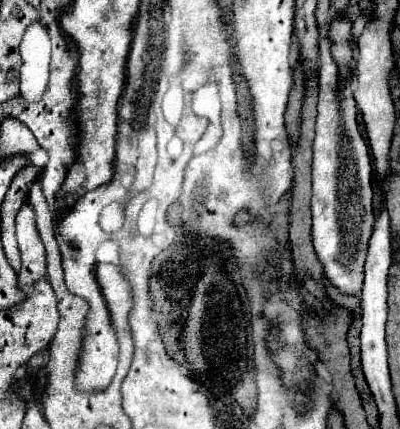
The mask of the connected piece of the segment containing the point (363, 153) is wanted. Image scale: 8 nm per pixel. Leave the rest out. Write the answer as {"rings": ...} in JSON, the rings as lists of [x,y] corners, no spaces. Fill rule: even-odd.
{"rings":[[[327,37],[321,39],[321,55],[319,55],[319,97],[317,97],[317,127],[315,127],[315,141],[313,141],[313,197],[311,197],[311,239],[317,253],[317,259],[323,265],[325,277],[331,281],[345,295],[359,295],[363,289],[363,265],[367,257],[367,245],[371,233],[375,229],[375,215],[373,215],[373,187],[371,187],[371,155],[369,147],[363,141],[357,129],[357,109],[355,99],[351,95],[351,85],[341,93],[335,95],[337,87],[337,65],[329,53]]]}

